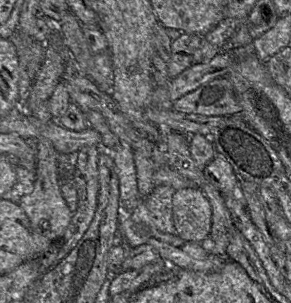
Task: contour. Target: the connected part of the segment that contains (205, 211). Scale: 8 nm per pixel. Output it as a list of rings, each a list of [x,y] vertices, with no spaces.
[[[198,188],[175,190],[171,197],[175,234],[183,240],[201,243],[211,231],[211,205]]]

